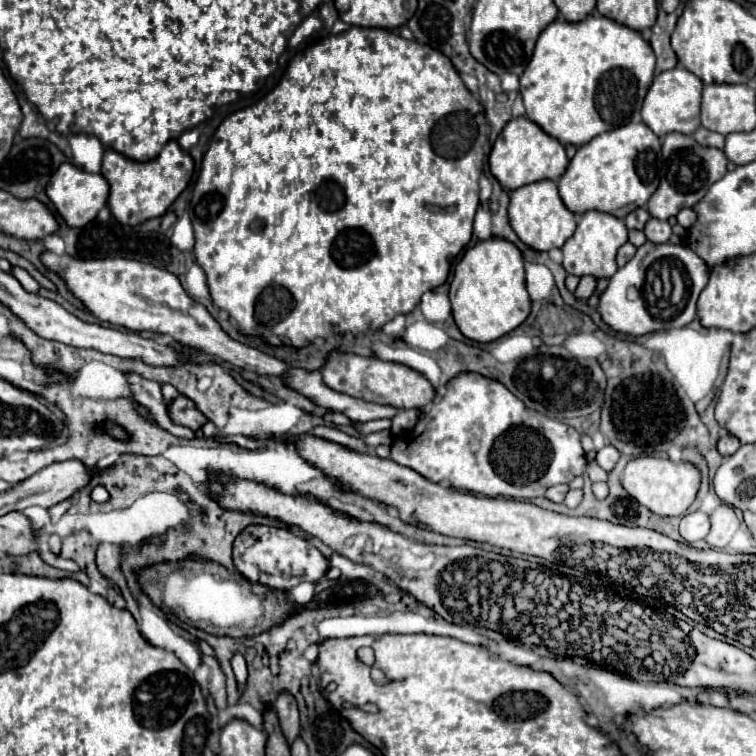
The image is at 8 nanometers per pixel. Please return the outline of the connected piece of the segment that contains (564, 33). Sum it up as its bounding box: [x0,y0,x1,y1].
[521,15,655,147]

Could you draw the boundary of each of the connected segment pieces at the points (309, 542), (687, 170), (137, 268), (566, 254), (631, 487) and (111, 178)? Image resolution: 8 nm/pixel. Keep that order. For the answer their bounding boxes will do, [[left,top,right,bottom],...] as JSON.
[[233,525,329,589],[647,133,729,221],[41,251,291,377],[563,211,629,279],[621,457,699,517],[101,141,193,225]]

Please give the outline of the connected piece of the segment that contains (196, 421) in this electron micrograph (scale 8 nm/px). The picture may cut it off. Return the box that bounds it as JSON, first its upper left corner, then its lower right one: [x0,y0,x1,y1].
[167,397,207,431]

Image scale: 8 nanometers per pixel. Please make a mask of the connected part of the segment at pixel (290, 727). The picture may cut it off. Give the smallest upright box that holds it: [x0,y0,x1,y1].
[275,693,299,745]

